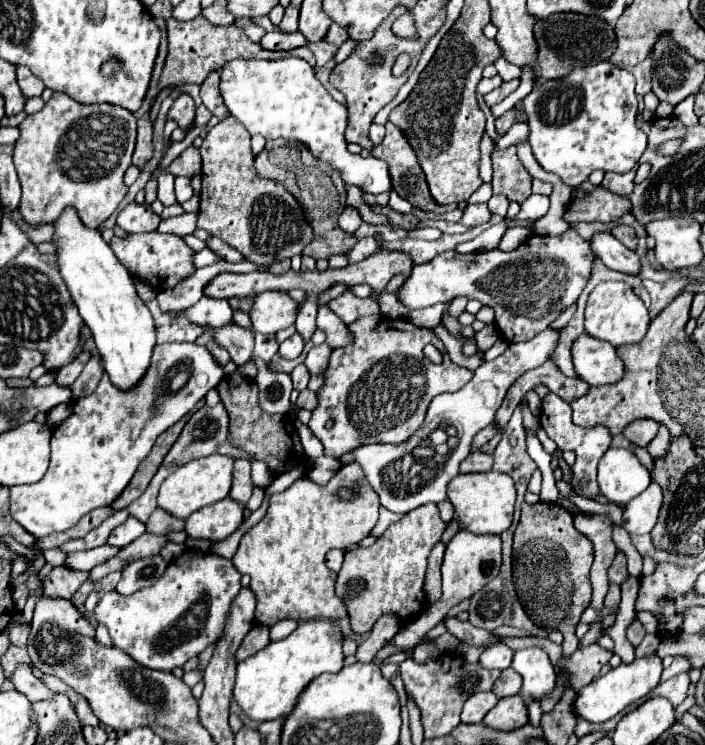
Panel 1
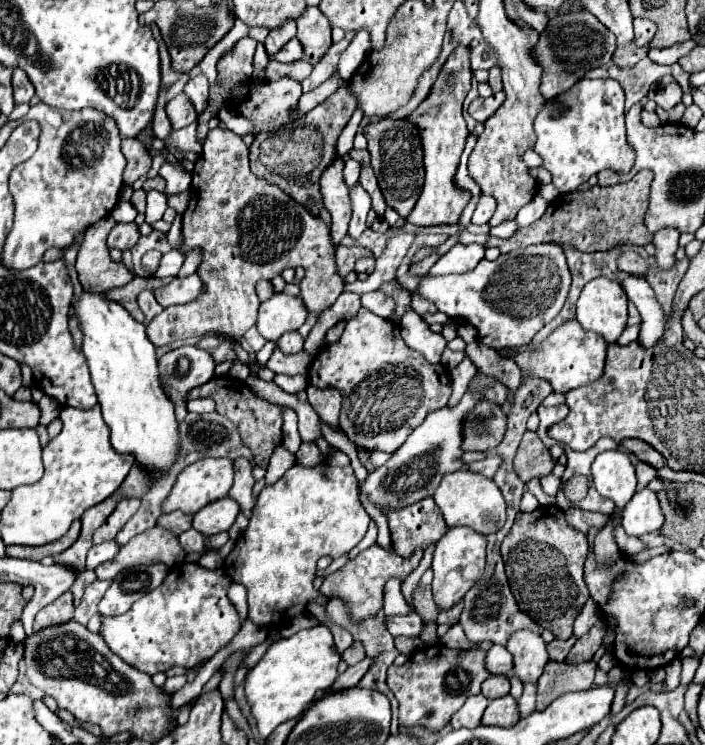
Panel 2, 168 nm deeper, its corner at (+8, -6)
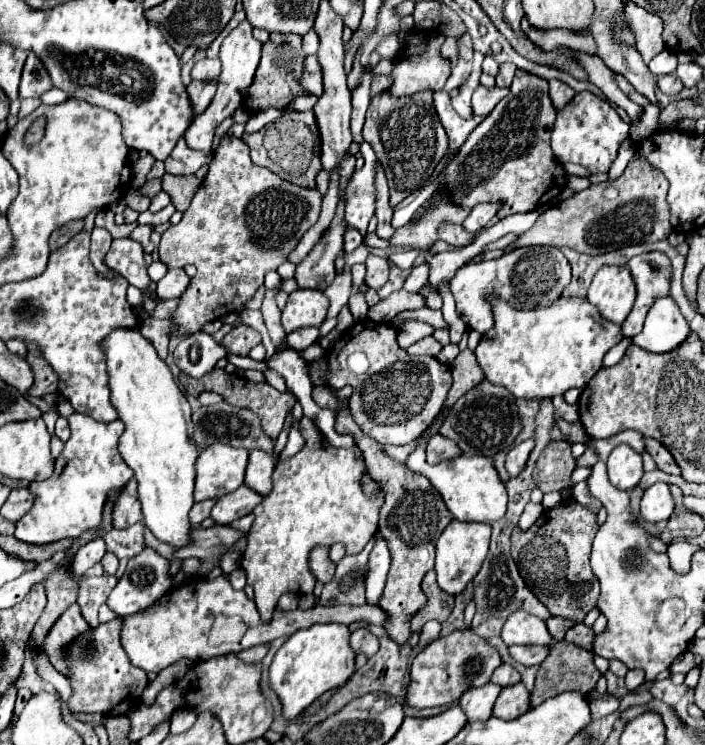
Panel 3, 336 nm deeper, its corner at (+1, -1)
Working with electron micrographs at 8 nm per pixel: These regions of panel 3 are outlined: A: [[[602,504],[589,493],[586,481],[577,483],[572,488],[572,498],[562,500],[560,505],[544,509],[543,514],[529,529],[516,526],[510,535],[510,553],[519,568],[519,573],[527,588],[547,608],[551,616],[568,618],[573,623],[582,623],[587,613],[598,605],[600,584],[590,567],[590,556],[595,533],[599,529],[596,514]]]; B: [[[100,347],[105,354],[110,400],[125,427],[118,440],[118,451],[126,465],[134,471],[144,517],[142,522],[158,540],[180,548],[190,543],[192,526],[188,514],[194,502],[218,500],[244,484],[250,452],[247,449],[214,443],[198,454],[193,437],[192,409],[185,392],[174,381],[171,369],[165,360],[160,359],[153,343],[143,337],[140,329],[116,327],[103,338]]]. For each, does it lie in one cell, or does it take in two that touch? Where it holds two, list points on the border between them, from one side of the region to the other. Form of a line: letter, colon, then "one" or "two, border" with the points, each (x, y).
A: two, border (572, 497), (583, 505), (595, 514)
B: two, border (198, 454), (193, 466), (195, 473), (193, 482), (194, 501)

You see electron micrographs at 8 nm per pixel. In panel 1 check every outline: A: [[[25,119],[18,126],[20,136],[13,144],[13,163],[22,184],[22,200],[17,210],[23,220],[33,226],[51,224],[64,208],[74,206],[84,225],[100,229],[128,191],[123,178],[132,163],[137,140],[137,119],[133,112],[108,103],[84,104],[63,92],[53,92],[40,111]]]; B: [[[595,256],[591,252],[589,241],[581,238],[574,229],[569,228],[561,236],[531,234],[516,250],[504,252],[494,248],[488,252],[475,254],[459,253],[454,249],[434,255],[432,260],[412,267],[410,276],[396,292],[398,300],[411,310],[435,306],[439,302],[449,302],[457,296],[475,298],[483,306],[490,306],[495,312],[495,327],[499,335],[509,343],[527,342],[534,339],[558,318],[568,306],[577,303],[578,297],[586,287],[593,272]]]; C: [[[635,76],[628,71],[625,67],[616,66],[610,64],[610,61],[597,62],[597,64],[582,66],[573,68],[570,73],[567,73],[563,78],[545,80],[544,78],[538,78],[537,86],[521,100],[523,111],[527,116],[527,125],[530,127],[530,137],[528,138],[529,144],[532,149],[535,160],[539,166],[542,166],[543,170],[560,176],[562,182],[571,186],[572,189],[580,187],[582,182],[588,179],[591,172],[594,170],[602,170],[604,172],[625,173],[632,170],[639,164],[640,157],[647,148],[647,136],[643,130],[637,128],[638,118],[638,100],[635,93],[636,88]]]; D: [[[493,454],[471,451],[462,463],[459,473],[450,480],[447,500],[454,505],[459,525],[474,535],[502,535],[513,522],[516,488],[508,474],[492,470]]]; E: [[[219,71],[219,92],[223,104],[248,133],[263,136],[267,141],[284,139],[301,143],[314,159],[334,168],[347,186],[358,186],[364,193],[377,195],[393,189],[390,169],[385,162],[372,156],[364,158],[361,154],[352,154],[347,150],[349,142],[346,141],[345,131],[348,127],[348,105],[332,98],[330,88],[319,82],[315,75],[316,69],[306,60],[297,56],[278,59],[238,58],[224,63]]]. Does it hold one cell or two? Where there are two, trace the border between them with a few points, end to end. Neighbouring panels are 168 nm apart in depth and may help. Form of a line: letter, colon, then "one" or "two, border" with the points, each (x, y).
A: one
B: one
C: one
D: two, border (490, 469), (472, 473), (459, 473)
E: one

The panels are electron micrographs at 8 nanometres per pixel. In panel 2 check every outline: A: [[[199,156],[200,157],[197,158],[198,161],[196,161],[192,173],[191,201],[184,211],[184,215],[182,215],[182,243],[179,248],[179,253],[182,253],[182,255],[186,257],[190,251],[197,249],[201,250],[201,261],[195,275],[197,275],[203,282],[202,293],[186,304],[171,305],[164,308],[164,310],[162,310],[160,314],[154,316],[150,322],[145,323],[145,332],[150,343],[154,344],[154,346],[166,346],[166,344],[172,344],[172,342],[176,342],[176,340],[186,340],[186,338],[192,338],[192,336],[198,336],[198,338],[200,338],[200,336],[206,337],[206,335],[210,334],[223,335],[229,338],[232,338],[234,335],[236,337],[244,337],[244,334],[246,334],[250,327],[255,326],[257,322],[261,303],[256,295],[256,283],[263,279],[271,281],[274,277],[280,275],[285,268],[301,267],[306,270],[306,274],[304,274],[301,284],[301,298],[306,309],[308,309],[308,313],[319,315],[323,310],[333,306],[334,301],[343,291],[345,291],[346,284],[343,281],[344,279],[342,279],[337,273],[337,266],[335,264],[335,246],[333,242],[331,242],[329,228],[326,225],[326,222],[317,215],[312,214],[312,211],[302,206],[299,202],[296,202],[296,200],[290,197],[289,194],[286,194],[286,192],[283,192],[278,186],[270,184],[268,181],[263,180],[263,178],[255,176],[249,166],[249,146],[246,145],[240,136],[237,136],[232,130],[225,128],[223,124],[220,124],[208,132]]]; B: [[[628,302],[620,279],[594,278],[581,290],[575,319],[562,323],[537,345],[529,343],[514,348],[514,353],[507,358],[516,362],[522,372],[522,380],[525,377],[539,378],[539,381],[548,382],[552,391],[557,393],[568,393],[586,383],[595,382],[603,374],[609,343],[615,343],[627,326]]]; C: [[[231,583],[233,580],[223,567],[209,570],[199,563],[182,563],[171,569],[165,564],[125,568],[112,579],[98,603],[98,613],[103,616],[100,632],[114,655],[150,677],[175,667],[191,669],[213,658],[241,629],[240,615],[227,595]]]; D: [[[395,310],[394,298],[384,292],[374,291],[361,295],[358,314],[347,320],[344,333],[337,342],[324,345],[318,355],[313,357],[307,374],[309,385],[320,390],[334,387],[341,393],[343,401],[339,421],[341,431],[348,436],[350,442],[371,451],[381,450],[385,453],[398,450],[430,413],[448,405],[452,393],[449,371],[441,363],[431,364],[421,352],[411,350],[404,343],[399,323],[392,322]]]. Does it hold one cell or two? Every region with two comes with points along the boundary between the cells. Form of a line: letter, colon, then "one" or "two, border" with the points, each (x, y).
A: one
B: two, border (574, 319), (584, 329), (598, 333), (608, 343)
C: two, border (169, 569), (167, 576), (160, 585), (139, 598), (125, 612), (117, 615), (103, 616)
D: two, border (361, 307), (366, 307), (377, 315), (391, 321)

